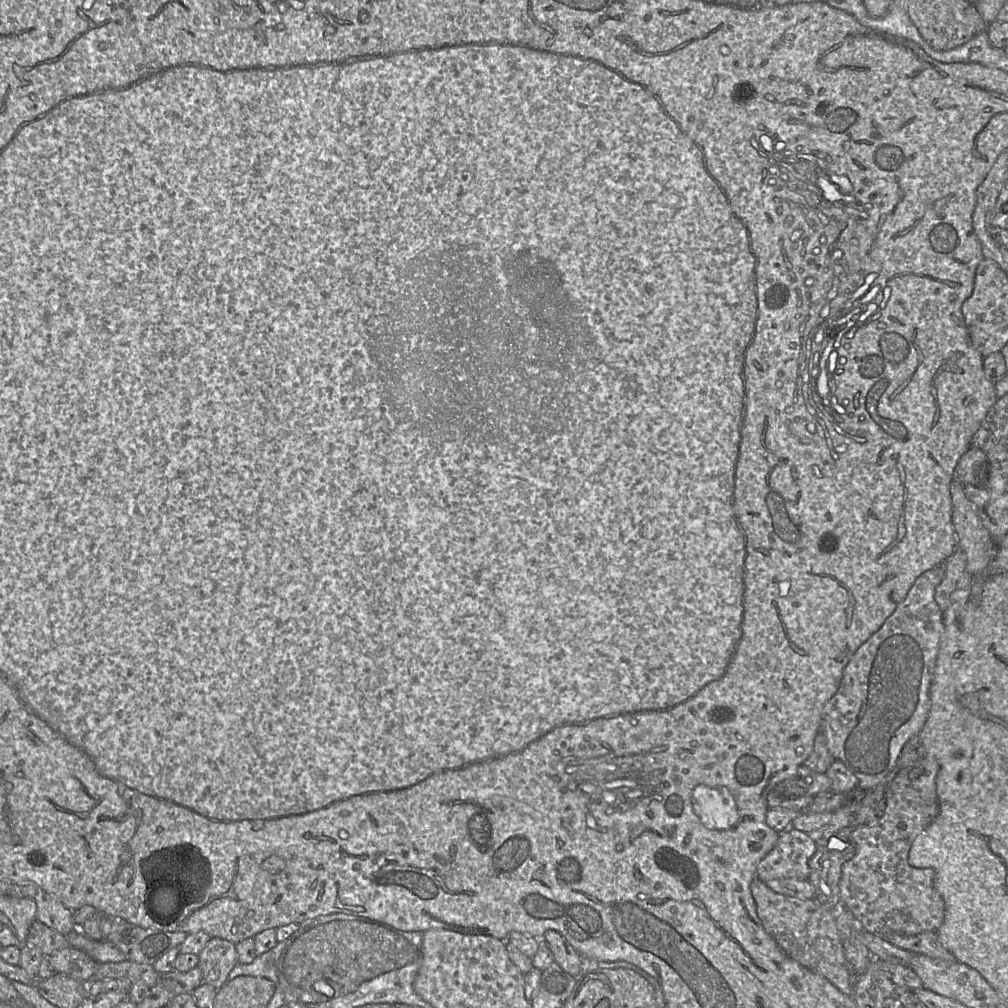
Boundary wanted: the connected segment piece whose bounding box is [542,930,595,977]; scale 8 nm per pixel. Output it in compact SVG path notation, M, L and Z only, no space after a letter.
M556 930L546 931L542 939L547 942L554 961L573 977L579 977L586 970L593 969L595 962L584 962L584 958Z

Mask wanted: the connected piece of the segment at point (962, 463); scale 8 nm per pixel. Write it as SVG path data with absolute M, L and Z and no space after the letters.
M971 446L960 458L954 471L953 480L963 486L983 487L988 480L989 462L986 454Z

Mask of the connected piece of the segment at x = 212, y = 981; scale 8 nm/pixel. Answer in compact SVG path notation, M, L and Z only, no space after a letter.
M217 937L210 938L198 957L197 966L202 972L202 983L216 989L228 981L229 973L238 963L235 944Z

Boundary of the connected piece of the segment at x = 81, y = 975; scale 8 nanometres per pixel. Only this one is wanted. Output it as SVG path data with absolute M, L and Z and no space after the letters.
M72 946L52 953L50 963L57 973L68 975L82 982L94 979L98 967L98 962Z

